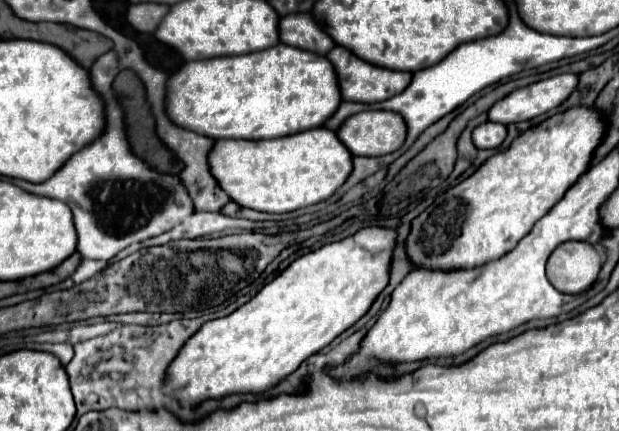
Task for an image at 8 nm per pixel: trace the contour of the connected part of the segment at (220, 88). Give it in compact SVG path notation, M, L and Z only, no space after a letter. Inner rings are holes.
M278 44L268 50L242 56L220 56L186 62L178 72L170 76L166 94L168 114L178 126L200 132L214 140L220 138L262 140L262 138L290 136L300 130L322 126L338 110L340 104L342 94L338 92L338 76L334 74L334 66L330 66L328 58L286 44Z

